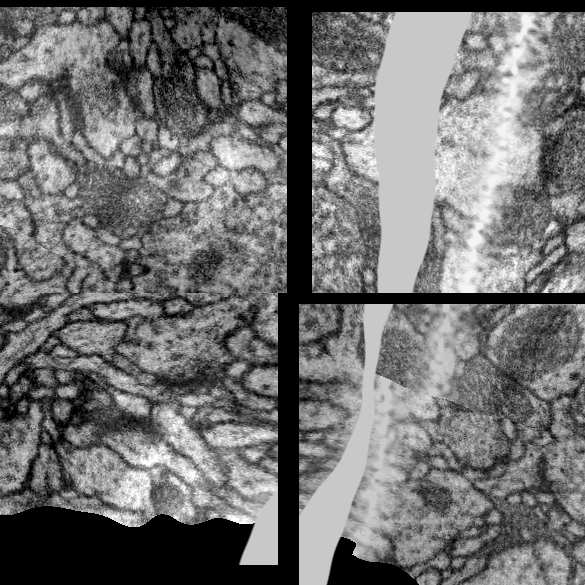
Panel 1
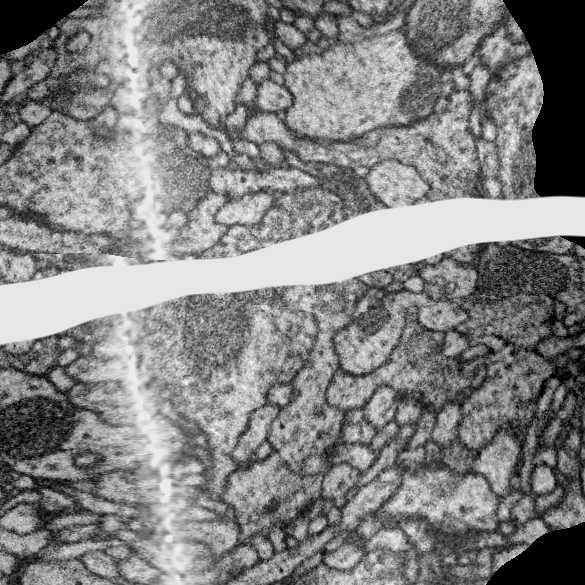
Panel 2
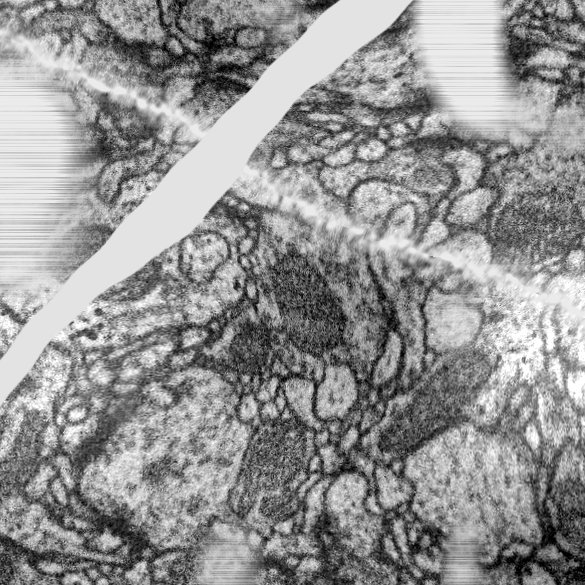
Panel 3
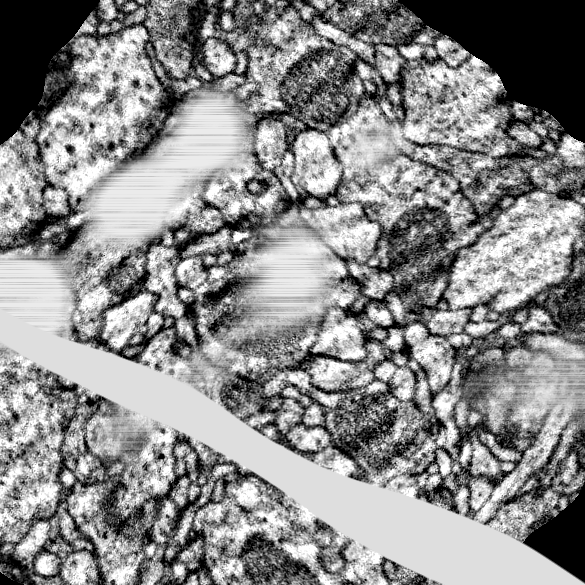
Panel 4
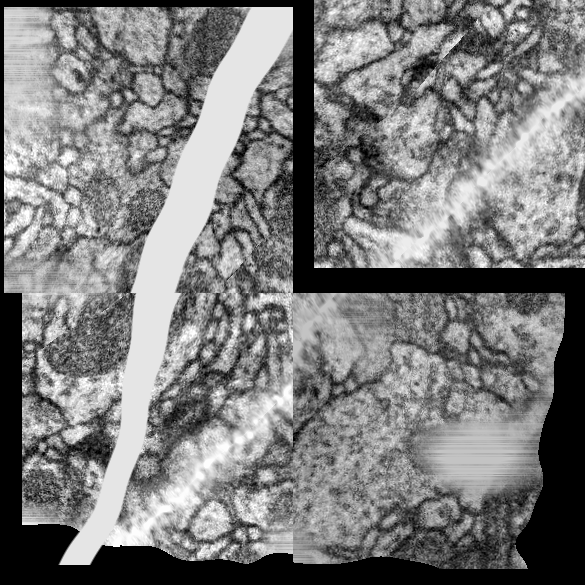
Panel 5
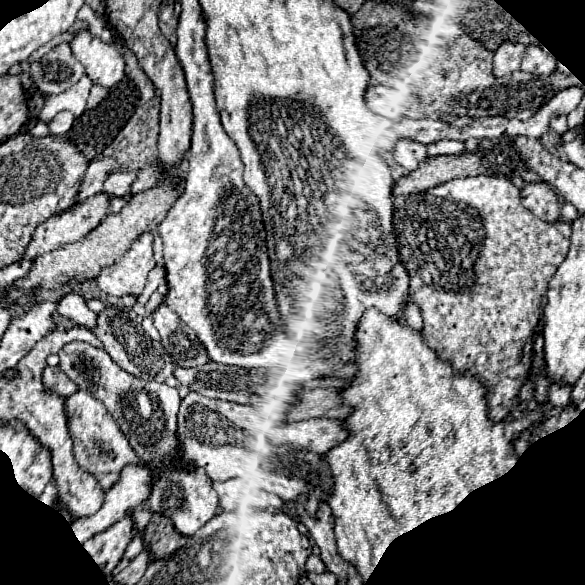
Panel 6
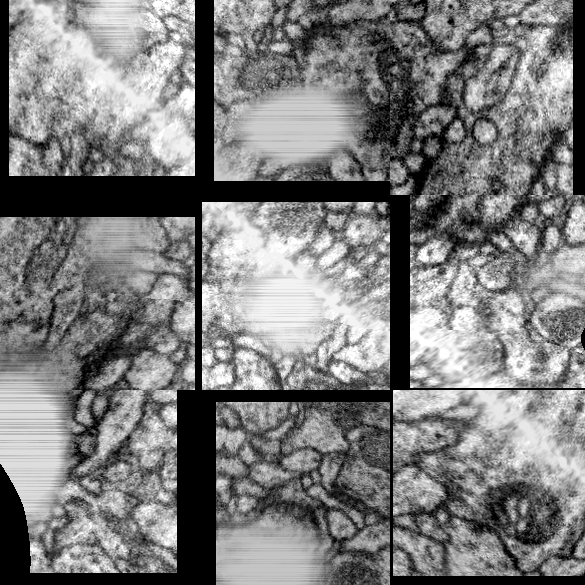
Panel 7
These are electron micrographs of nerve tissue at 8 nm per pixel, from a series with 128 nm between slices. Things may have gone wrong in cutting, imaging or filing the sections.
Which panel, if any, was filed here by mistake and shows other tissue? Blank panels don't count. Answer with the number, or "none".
6

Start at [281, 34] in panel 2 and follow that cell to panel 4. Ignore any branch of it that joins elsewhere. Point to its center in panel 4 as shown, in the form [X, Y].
[538, 321]

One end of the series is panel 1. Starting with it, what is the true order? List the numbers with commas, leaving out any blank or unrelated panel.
1, 2, 3, 4, 5, 7

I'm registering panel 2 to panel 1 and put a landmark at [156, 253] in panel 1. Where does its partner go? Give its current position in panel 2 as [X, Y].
[166, 356]

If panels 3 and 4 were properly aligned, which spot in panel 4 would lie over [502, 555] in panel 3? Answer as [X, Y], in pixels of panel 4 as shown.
[561, 253]

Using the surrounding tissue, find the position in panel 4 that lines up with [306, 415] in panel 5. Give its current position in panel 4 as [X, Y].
[80, 442]

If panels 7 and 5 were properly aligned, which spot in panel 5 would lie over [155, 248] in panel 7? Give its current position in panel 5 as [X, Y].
[199, 82]

